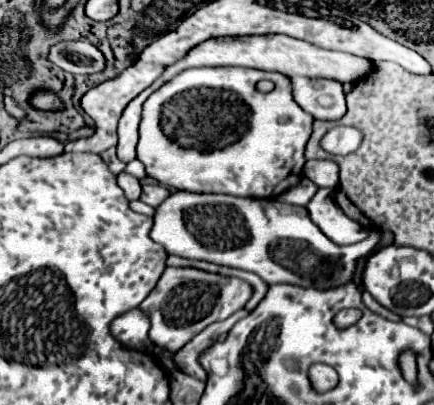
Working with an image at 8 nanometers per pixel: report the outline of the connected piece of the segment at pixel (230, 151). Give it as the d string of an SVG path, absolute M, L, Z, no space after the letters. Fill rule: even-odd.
M189 68L145 100L137 158L145 164L147 176L177 190L277 198L291 186L299 184L303 176L303 152L311 124L313 118L297 106L291 96L291 80L283 74L253 68ZM263 78L275 84L267 94L255 90L255 84Z

